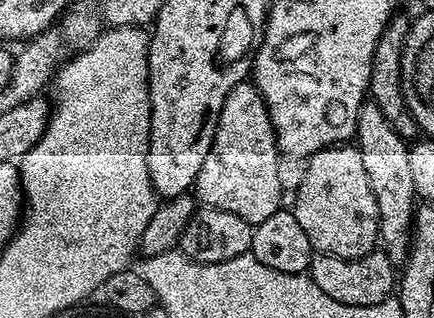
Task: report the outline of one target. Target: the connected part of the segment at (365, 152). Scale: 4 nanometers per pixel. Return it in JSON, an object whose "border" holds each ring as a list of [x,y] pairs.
{"border":[[[366,102],[363,103],[362,113],[358,115],[356,147],[360,150],[360,158],[364,158],[364,171],[368,173],[368,182],[372,182],[372,194],[376,194],[378,235],[381,247],[394,265],[405,265],[406,257],[410,254],[416,211],[407,141],[396,134],[392,126],[388,126],[384,114],[380,114],[380,106],[376,106],[373,102]]]}

